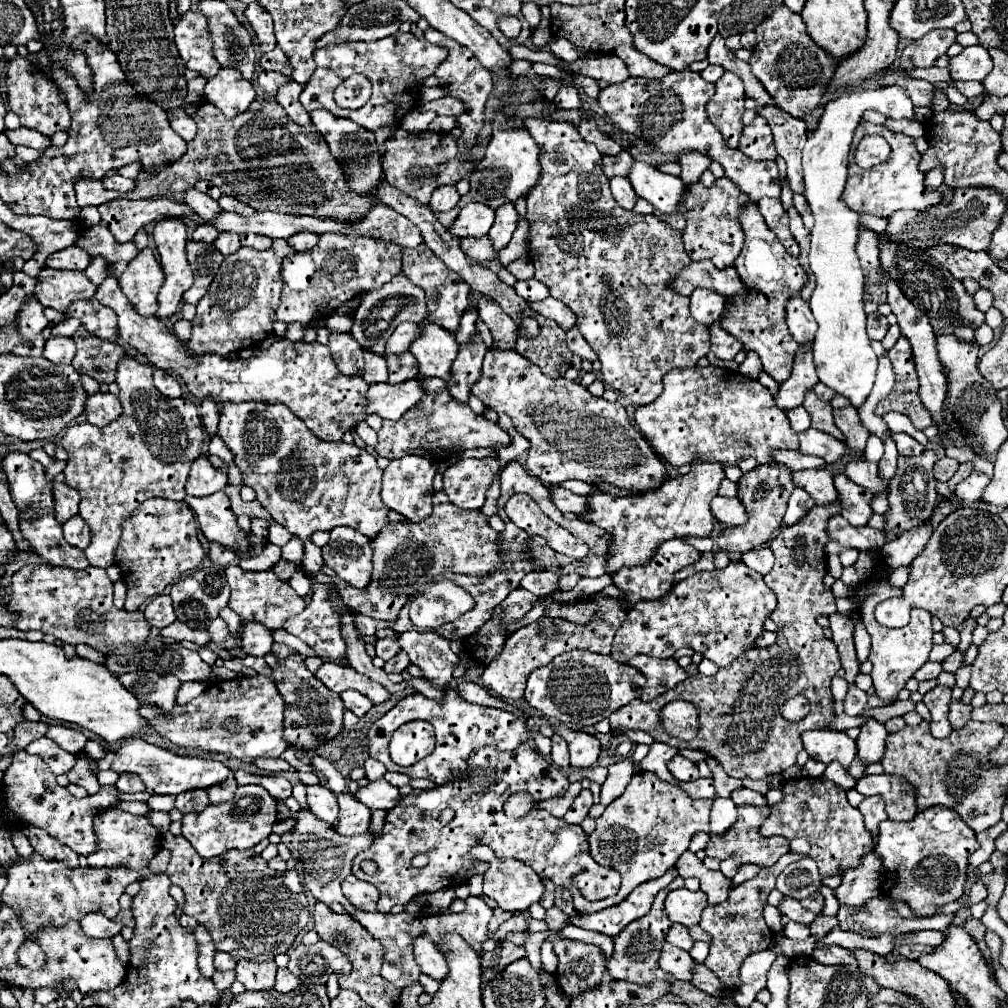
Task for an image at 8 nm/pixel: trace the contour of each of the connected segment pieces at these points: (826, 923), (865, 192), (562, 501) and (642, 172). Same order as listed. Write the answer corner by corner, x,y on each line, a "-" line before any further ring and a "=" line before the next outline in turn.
816,916
816,920
810,924
810,932
812,932
812,934
818,934
818,936
824,936
824,934
828,934
834,926
838,926
838,920
836,920
836,918
=
886,130
886,140
892,146
890,158
870,170
864,170
854,162
856,148
852,148
850,164
848,164
848,180
842,192
842,200
854,212
866,212
882,218
890,216
896,210
926,210
928,206
938,204
942,200
942,194
938,190
928,190
924,186
924,174
918,170
920,154
912,144
912,138
906,134
896,134
=
558,486
556,490
552,490
552,498
560,512
572,512
578,518
582,518
582,514
586,514
586,496
578,496
578,494
=
634,162
628,178
632,182
634,192
648,200
656,210
660,210
666,216
684,216
686,208
682,206
682,198
686,186
680,178
666,176
646,162

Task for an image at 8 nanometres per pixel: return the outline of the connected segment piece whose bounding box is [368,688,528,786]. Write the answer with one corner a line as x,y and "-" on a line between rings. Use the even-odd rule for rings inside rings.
446,688
442,700
430,700
426,696
422,696
420,692
416,694
408,694
406,698
398,700
398,704
388,710
380,720
376,720
372,724
372,728
368,730
368,754
382,762
386,766
386,770
390,772
402,772
408,774
410,778
428,778
434,784
446,784
446,782
458,782
462,780
464,772
466,772
466,764
468,758
474,750
482,748
482,746
492,746
498,750
514,750
516,746
520,746
522,742
528,740
528,728
526,722
522,718
516,718
514,714
506,712
506,710
496,710
496,708
484,708
484,706
476,706
466,702
456,690
-
414,718
422,718
428,720
434,730
436,730
436,748
430,756
418,760
416,764
404,768
392,762
390,754
388,754
388,742
392,732
404,724
410,722

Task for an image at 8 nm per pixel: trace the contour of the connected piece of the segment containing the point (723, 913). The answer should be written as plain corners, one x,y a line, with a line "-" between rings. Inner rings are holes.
794,852
784,854
774,866
766,866
752,880
746,880
740,886
734,886
724,902
720,902
716,906
706,906
702,910
700,926
712,936
710,954
704,960
704,964
720,978
720,982
724,984
724,988
738,990
738,986
740,986
740,974
738,974
738,970
740,970
742,960
748,954
766,950
770,946
770,942
772,942
772,930
768,928
768,924
762,918
762,910
766,906
766,898
774,890
774,884
776,884
778,874
790,862
796,862
800,858
802,858
802,854
794,854
-
728,916
734,916
734,918
728,918

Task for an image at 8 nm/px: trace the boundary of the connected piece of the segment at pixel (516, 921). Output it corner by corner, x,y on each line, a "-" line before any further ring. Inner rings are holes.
514,916
514,918
506,920
504,924
500,924
498,930
496,930
494,934
496,934
496,940
504,940
506,934
510,934
510,932
522,932
522,930
526,930
526,928
528,928
526,918
522,918
522,916

